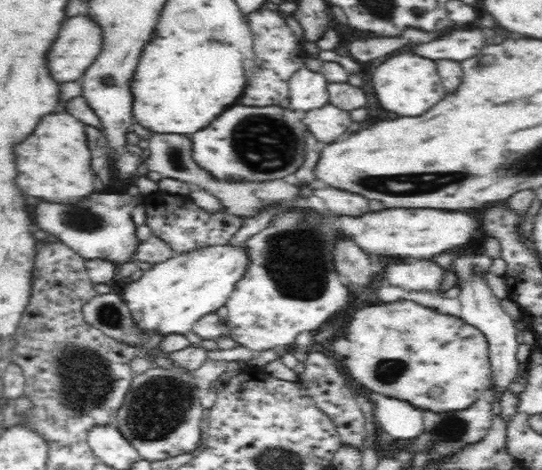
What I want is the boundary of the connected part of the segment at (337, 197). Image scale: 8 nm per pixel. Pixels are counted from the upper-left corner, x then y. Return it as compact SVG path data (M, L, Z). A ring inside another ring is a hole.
M318 189L314 190L314 197L320 197L324 201L324 207L336 215L336 217L358 217L362 213L368 213L368 201L364 197L354 197L350 193L342 193L336 189Z

